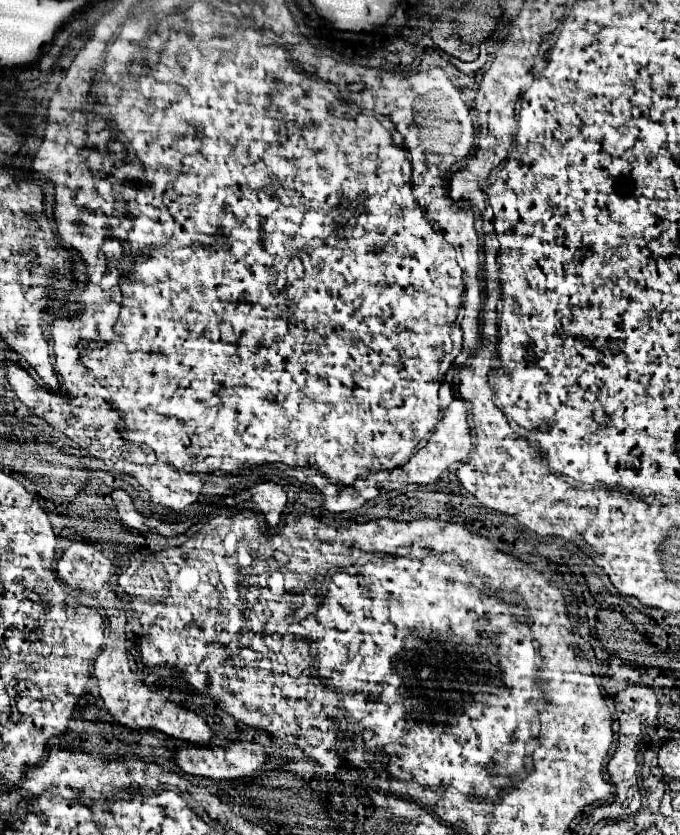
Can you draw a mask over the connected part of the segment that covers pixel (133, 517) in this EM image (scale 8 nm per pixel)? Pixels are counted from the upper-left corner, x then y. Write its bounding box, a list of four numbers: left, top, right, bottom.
[112,489,158,529]

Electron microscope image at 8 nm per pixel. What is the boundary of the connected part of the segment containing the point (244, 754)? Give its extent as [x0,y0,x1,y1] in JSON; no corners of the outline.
[176,743,266,779]

